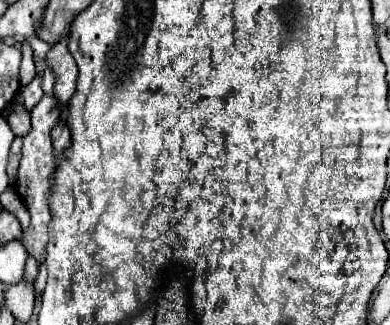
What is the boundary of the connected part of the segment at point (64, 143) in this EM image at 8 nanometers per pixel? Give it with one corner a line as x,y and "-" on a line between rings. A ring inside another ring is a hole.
59,123
59,125
55,127
55,131
51,131
51,137
53,137
53,147
55,147
57,155
63,155
63,151
71,147
71,135
69,135
67,125

